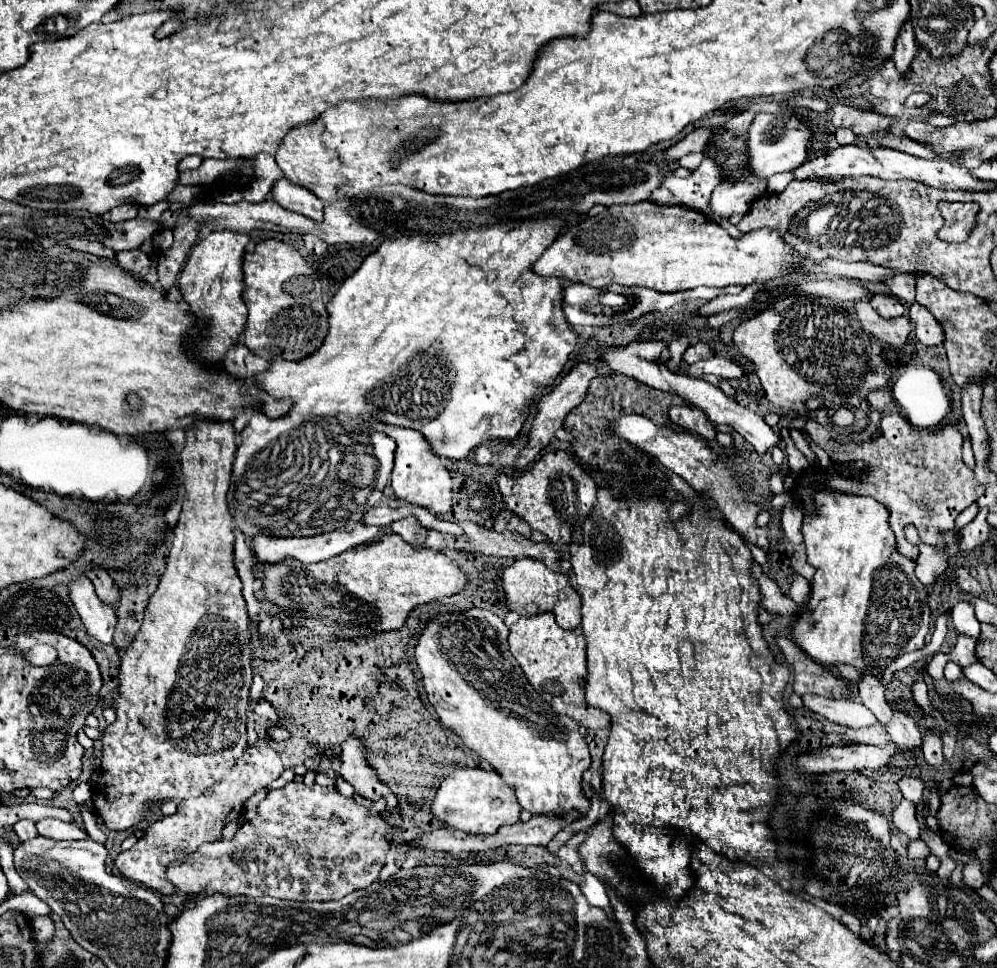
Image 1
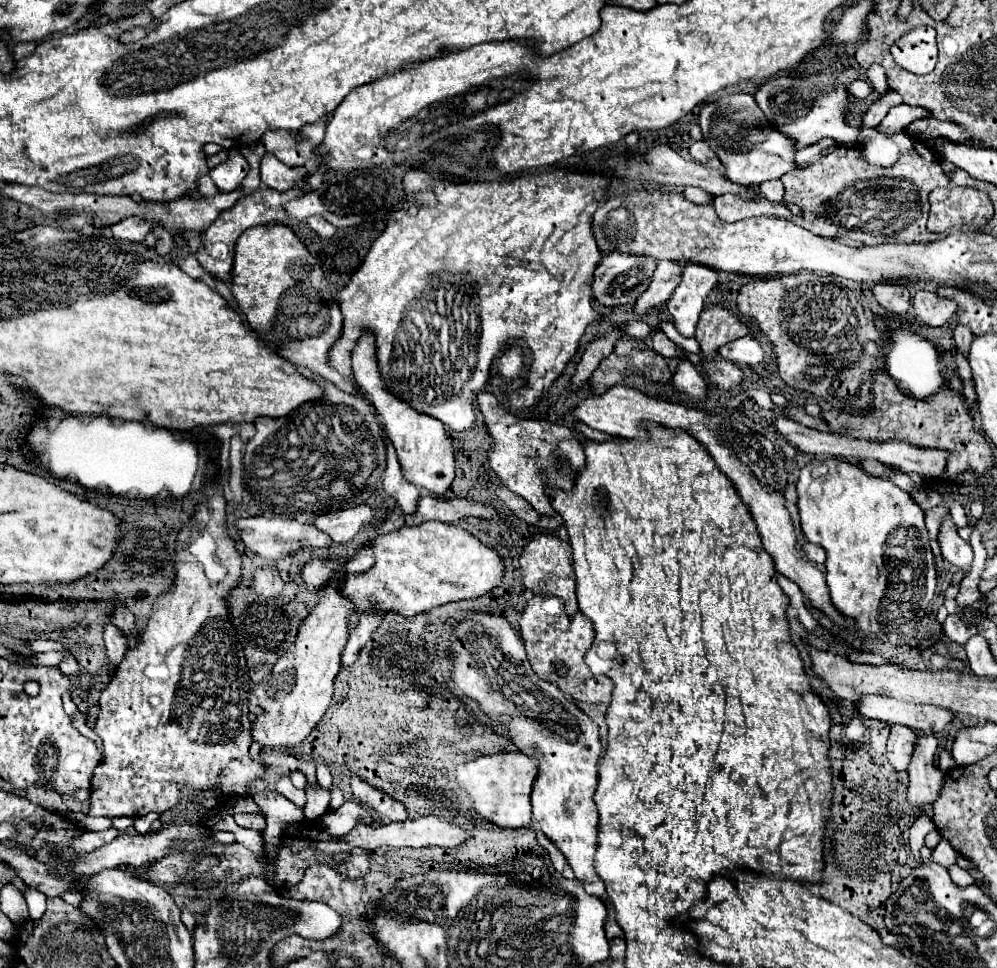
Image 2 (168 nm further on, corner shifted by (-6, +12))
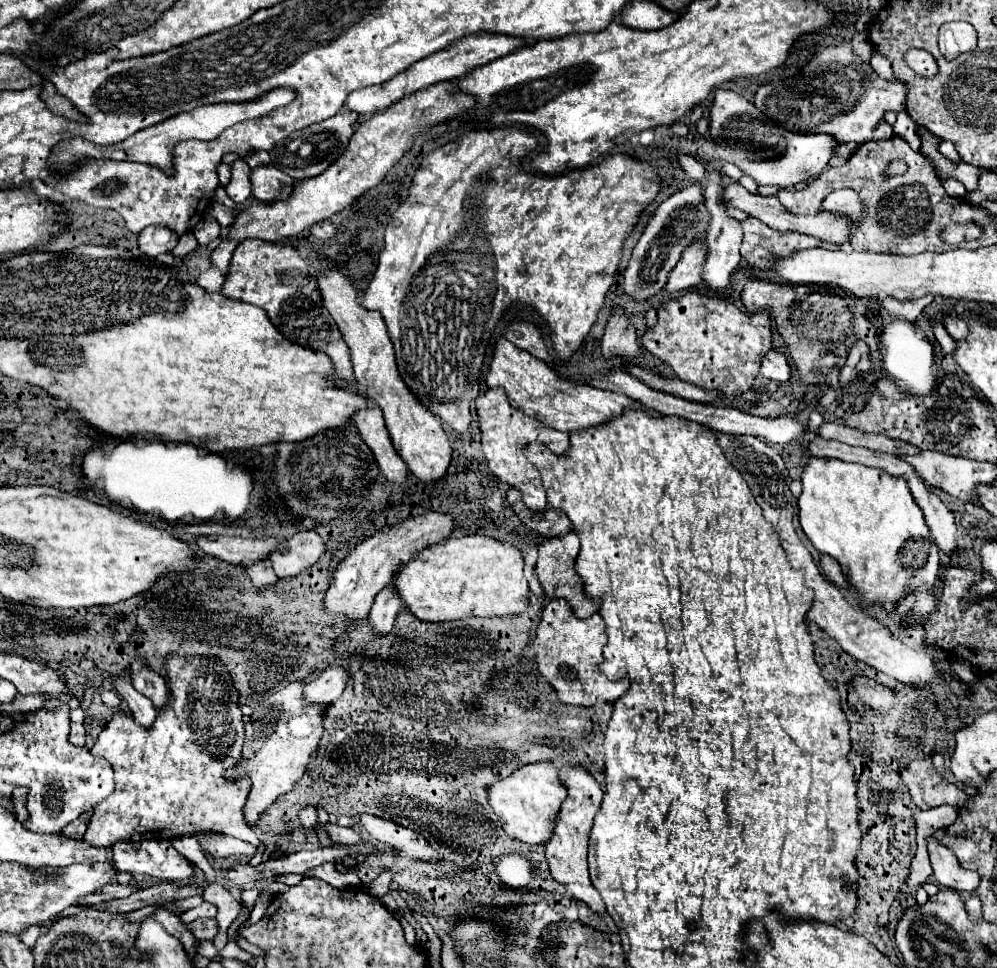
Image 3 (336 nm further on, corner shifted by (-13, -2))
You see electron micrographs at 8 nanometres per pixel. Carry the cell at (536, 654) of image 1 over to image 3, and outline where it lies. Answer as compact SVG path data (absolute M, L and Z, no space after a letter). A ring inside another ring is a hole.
M562 598L550 600L550 604L542 612L542 620L536 632L536 664L538 672L546 678L546 682L556 690L560 702L570 706L596 706L596 704L614 704L630 686L630 680L624 678L620 682L610 682L598 672L598 664L602 662L602 648L608 638L604 632L604 620L600 614L592 618L578 620L572 616L570 606Z

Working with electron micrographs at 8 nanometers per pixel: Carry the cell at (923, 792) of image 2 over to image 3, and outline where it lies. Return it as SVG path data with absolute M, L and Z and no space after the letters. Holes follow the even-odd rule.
M928 836L928 852L930 852L930 862L934 870L934 878L938 880L940 886L948 886L958 892L974 892L980 878L972 870L964 870L952 850L948 850L942 842L936 840L936 836Z

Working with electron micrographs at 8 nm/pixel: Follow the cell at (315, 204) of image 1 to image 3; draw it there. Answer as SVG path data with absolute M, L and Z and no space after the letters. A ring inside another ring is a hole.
M274 166L254 168L250 174L250 180L252 180L252 196L262 202L288 200L292 194L292 186L296 182Z

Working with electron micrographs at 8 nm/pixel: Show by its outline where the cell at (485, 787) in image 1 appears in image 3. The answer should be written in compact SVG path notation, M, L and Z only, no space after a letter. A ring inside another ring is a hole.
M552 762L526 764L488 788L488 804L494 814L498 814L504 832L526 844L544 844L550 838L552 820L564 798L566 790L558 780L558 768Z

